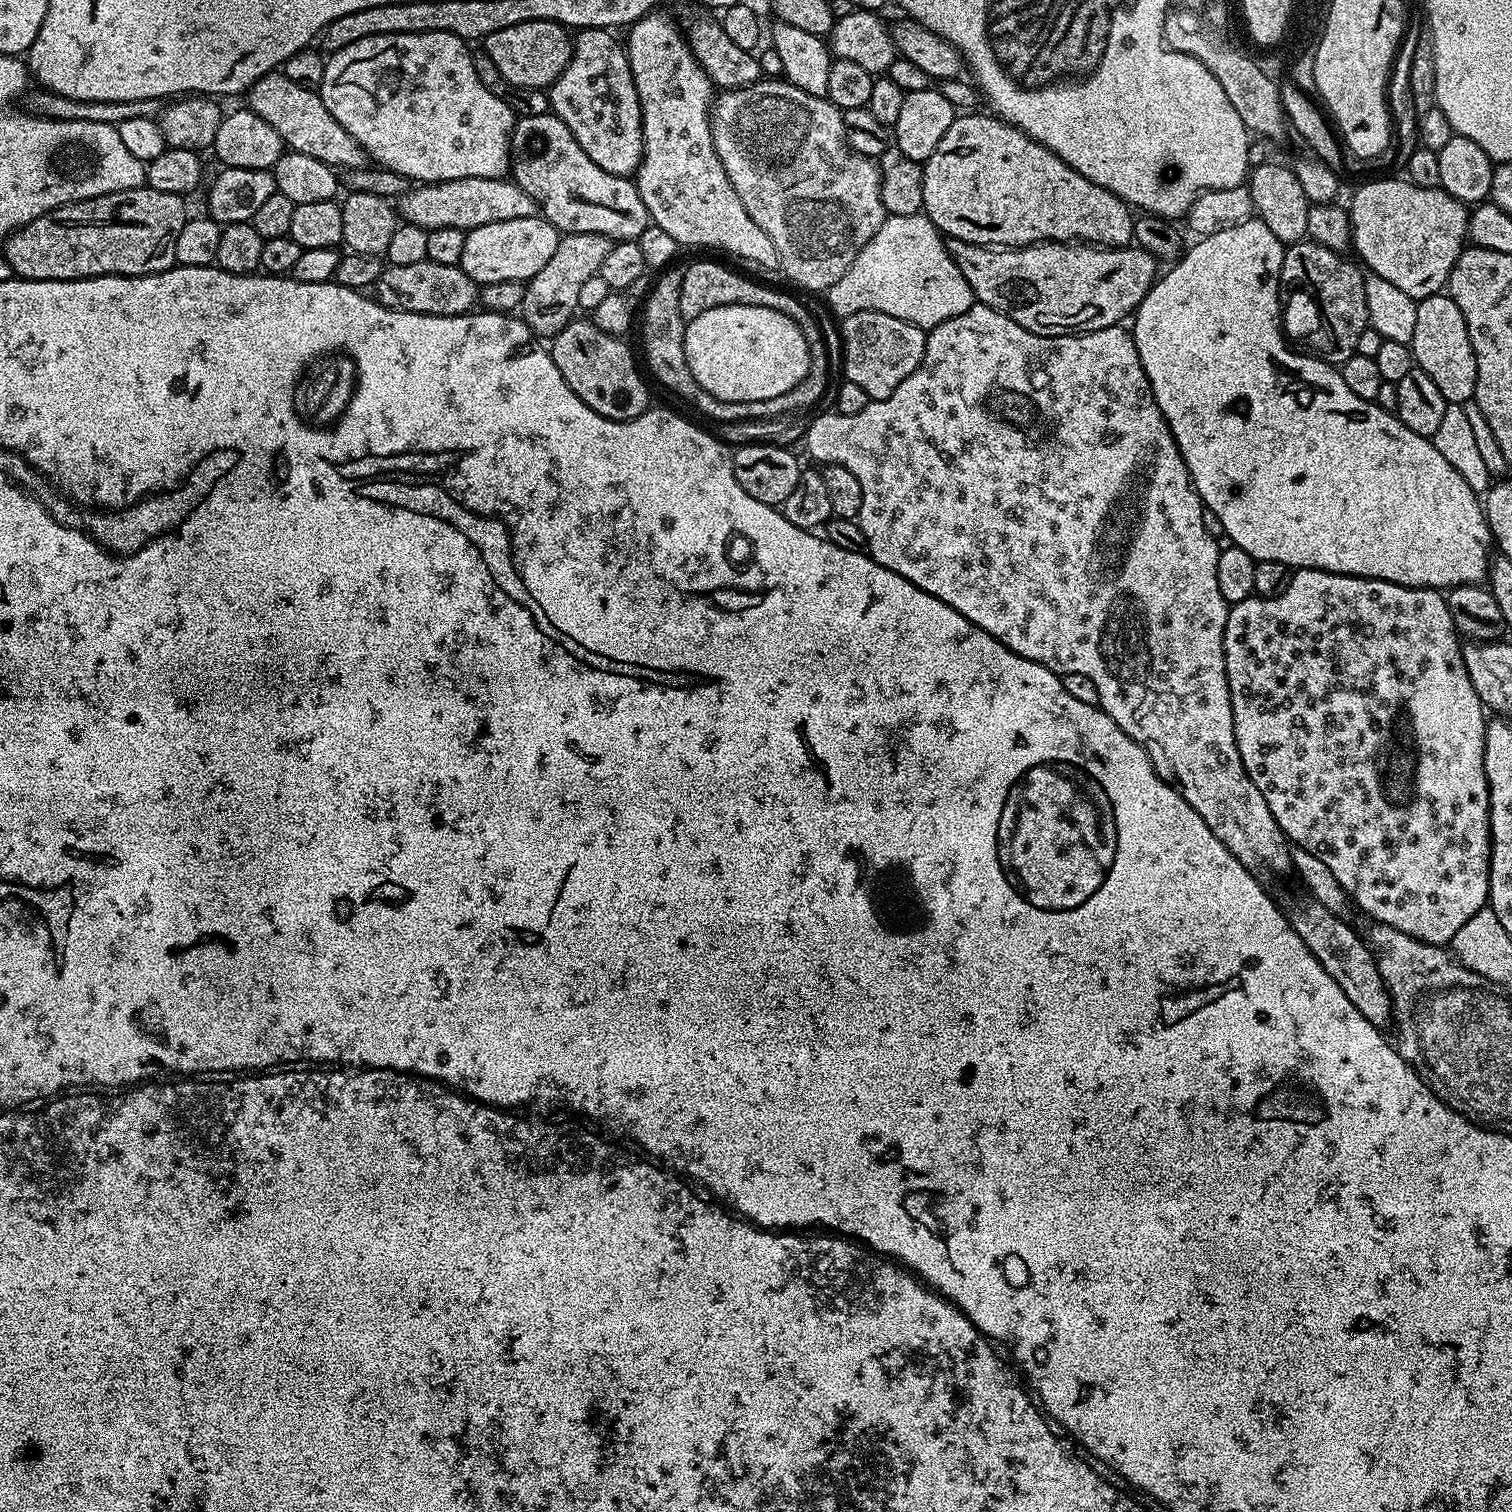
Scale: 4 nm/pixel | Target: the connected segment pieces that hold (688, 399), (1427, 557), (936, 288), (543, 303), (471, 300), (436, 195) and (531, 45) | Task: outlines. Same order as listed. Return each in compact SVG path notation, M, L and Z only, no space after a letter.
M764 282L764 306L765 304L772 304L770 310L778 310L782 314L794 318L794 322L800 327L802 334L806 338L808 349L812 355L810 370L806 374L806 378L802 378L802 382L798 382L798 386L794 386L794 390L790 390L778 398L759 400L758 402L726 402L722 398L714 398L714 394L710 394L710 390L702 390L702 386L698 386L698 378L694 378L694 374L690 374L690 382L686 382L686 394L681 394L679 399L685 405L693 404L702 415L709 416L712 422L722 420L762 420L766 416L782 414L799 408L808 410L811 409L811 404L816 404L823 398L824 391L828 388L828 356L824 353L824 336L820 333L820 328L816 325L815 318L808 313L807 306L802 301L795 300L790 293L779 292L775 286L768 282Z
M1251 218L1242 221L1240 225L1232 226L1228 230L1219 231L1216 234L1196 240L1197 244L1187 249L1181 255L1180 259L1171 265L1172 268L1168 273L1161 275L1153 284L1152 289L1146 294L1146 298L1142 298L1142 302L1137 306L1134 319L1130 324L1132 340L1136 343L1136 349L1140 355L1142 362L1142 370L1146 370L1146 378L1152 387L1154 398L1158 402L1158 410L1162 410L1164 421L1170 426L1172 437L1176 440L1176 445L1180 448L1182 458L1188 467L1188 476L1192 480L1192 487L1195 488L1203 502L1205 509L1209 513L1216 515L1216 520L1220 523L1220 528L1229 536L1231 543L1237 548L1246 550L1246 554L1250 554L1258 560L1273 560L1274 562L1282 562L1290 565L1293 570L1297 568L1320 568L1324 572L1337 572L1343 576L1365 576L1371 580L1385 580L1386 582L1394 582L1398 586L1406 586L1407 588L1435 588L1437 590L1447 590L1457 588L1460 584L1479 584L1487 577L1490 553L1488 554L1488 544L1493 543L1492 531L1488 525L1488 519L1484 517L1484 505L1481 497L1470 486L1467 480L1454 468L1446 462L1445 458L1439 454L1438 450L1432 444L1431 439L1422 434L1414 434L1414 430L1410 430L1410 426L1406 426L1396 417L1395 412L1387 412L1380 409L1379 406L1370 400L1358 398L1358 394L1350 391L1350 386L1346 386L1346 381L1342 378L1339 367L1335 364L1327 364L1325 360L1318 356L1305 354L1303 351L1295 352L1294 349L1288 348L1288 344L1284 341L1284 336L1280 333L1280 288L1282 289L1282 281L1280 271L1282 270L1282 262L1284 261L1285 245L1281 244L1278 238L1274 238L1274 234L1270 234L1270 226L1266 226L1258 218Z
M923 214L918 216L885 215L878 234L854 258L850 270L834 282L826 293L828 304L836 318L874 310L902 318L925 330L937 328L958 314L966 314L974 297L962 270L948 252L945 237L935 222Z
M569 232L561 235L558 250L554 250L550 262L538 270L534 279L527 281L524 290L522 319L532 333L540 338L551 338L571 322L578 312L578 289L599 273L602 258L610 254L613 243L609 236L602 234Z
M427 259L411 266L388 266L374 285L375 299L382 306L423 316L466 316L478 304L478 285L459 266L442 266Z
M458 178L457 180L443 180L440 184L425 184L413 186L405 196L399 197L398 212L407 223L422 226L429 230L442 226L455 228L477 228L490 226L490 222L510 222L510 218L530 218L537 215L538 205L522 186L518 186L511 178Z
M545 20L518 22L518 26L506 26L506 30L494 30L494 34L490 34L482 41L482 51L488 55L490 62L494 62L494 66L498 66L498 74L502 74L502 78L506 78L506 82L523 88L547 90L560 77L562 70L566 70L572 57L572 42L573 37L570 35L569 29L558 22L546 22Z

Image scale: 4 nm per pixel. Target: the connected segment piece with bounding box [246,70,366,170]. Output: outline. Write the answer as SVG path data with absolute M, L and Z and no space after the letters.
M283 71L267 72L246 93L247 107L251 108L258 118L266 118L274 130L284 139L285 145L298 154L310 154L310 158L318 158L318 162L326 162L337 170L363 168L366 164L366 153L362 146L338 126L334 114L326 110L319 91L311 92L306 86L298 86L298 82L290 82Z

